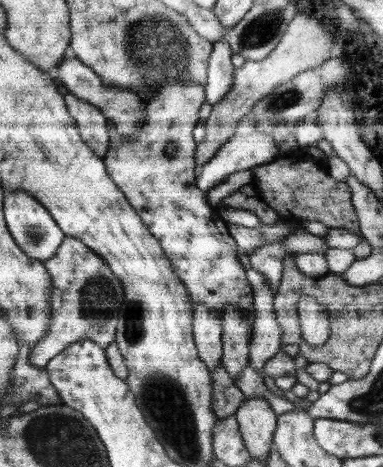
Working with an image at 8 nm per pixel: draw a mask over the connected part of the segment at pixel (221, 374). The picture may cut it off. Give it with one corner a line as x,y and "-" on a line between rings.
219,367
212,373
213,379
213,410
219,416
219,419
235,415
235,411
246,397
243,392
233,382
227,371
223,367

